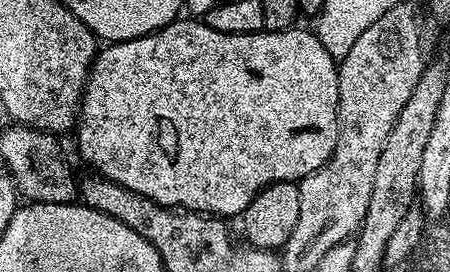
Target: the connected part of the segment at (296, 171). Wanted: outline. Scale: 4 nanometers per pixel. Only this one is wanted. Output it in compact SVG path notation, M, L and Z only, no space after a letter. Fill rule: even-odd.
M178 18L146 36L136 36L130 40L109 42L93 57L89 65L89 78L85 91L81 93L79 111L75 117L77 132L77 152L90 164L99 176L119 182L137 194L151 198L156 204L168 208L180 208L186 212L208 212L222 218L240 217L245 207L255 198L259 189L273 184L276 180L300 181L301 177L314 172L329 160L337 141L337 103L339 102L338 61L333 59L312 31L304 32L300 26L266 30L251 34L223 34L211 30L197 18Z

